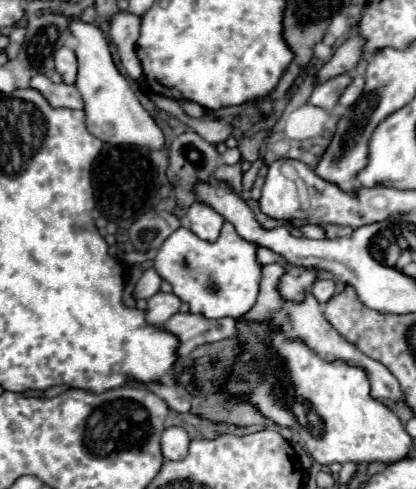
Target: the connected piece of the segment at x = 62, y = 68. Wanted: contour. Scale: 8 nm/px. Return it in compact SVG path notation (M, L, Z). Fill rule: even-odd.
M62 46L56 50L54 60L56 60L56 72L62 74L64 82L74 84L76 82L76 54L70 48Z

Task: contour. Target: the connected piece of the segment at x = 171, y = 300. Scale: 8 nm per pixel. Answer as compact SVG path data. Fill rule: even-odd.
M158 292L156 296L148 298L148 306L146 306L146 322L150 326L162 326L172 314L178 312L180 308L180 300L174 294L162 294Z

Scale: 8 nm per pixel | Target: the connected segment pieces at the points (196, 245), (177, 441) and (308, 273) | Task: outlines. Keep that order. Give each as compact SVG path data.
M224 222L216 242L200 240L192 230L180 226L156 254L156 272L172 286L172 292L188 302L192 314L208 318L244 316L258 298L262 264L256 260L258 246L244 240L230 222Z
M180 426L166 428L162 434L162 454L166 460L182 460L188 454L188 444L190 436Z
M290 264L276 288L278 288L282 300L302 302L316 280L318 280L318 270L316 268L304 268L304 266Z

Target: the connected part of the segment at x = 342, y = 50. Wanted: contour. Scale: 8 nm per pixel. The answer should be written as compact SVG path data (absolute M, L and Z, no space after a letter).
M358 34L350 36L342 46L336 48L332 58L316 72L316 82L324 82L328 78L334 78L334 76L354 70L356 64L360 62L362 46L364 46L364 38L360 38Z

